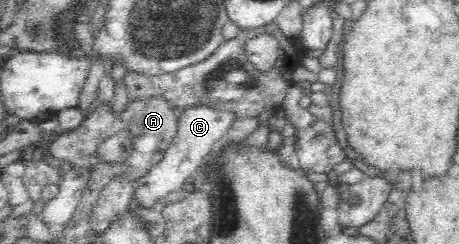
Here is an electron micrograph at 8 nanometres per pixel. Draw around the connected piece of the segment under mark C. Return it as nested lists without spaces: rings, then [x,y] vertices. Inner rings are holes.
[[[197,104],[187,105],[177,109],[178,127],[177,134],[165,151],[162,161],[159,161],[147,174],[141,175],[137,182],[137,191],[134,199],[138,206],[155,209],[155,204],[169,194],[182,190],[182,186],[189,185],[198,172],[204,160],[212,153],[212,149],[221,137],[236,121],[237,117],[232,111]]]

